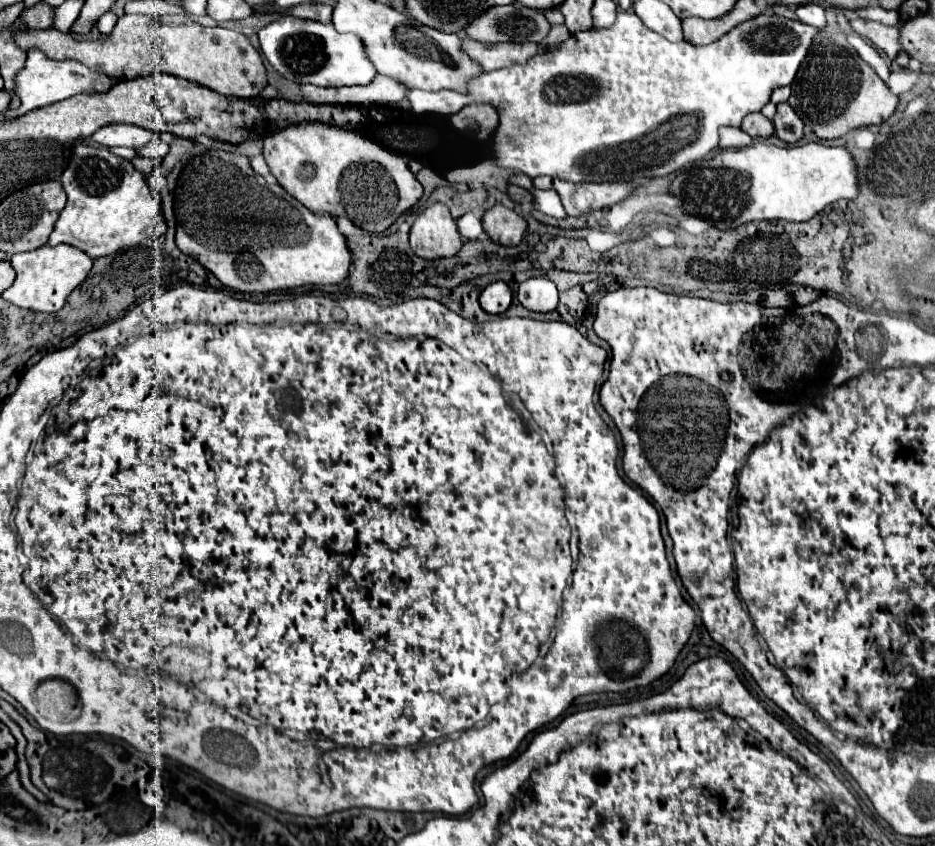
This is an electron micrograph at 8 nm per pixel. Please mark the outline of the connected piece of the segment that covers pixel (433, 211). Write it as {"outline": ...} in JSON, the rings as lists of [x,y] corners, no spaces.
{"outline":[[[432,203],[416,215],[410,229],[410,245],[424,259],[454,257],[460,251],[462,237],[444,203]]]}

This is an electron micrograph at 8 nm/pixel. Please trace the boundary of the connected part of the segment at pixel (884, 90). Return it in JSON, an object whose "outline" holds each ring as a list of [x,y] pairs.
{"outline":[[[824,9],[828,13],[828,25],[826,29],[822,29],[822,35],[818,35],[818,43],[810,47],[810,55],[804,59],[792,83],[792,95],[788,103],[800,115],[804,125],[808,125],[820,139],[838,139],[852,129],[864,125],[880,125],[890,119],[898,105],[898,97],[846,43],[842,31],[836,25],[838,9]]]}

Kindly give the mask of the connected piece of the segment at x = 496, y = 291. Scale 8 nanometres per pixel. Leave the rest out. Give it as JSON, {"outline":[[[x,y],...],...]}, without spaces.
{"outline":[[[494,281],[486,285],[480,293],[480,305],[486,313],[504,313],[510,307],[512,301],[512,291],[504,281]]]}

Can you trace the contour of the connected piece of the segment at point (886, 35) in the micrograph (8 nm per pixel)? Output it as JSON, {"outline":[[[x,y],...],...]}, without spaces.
{"outline":[[[854,19],[854,21],[850,21],[850,25],[858,35],[870,39],[890,59],[894,59],[898,55],[898,51],[902,49],[900,41],[898,41],[898,33],[900,33],[898,27],[886,27],[882,23],[870,21],[870,19]]]}

